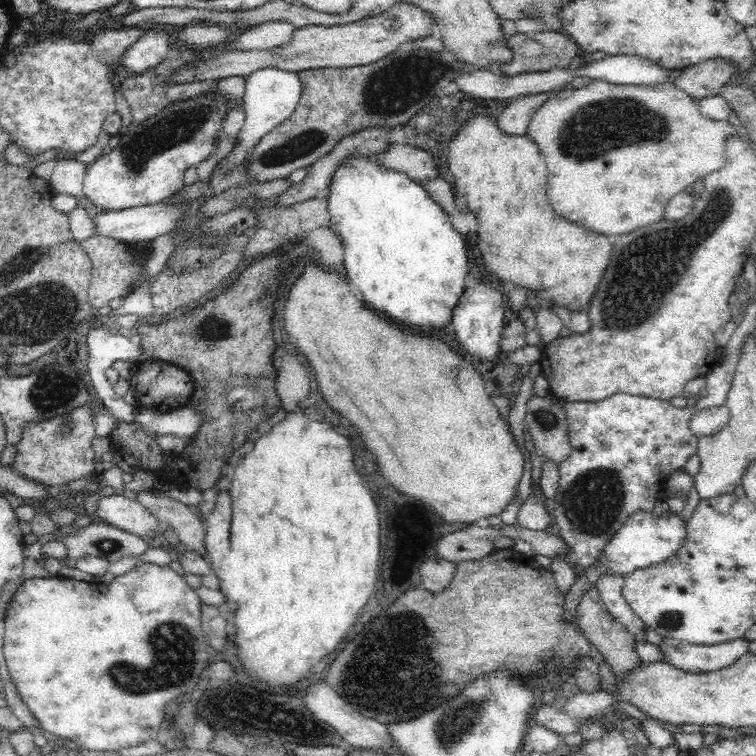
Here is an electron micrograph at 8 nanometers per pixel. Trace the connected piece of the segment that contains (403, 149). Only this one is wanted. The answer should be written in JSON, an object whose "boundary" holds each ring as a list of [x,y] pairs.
{"boundary":[[[390,144],[373,159],[378,165],[406,174],[416,183],[442,178],[432,156],[412,144]]]}

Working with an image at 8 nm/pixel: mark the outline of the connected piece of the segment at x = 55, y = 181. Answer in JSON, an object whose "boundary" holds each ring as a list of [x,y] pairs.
{"boundary":[[[60,159],[55,163],[53,174],[49,180],[52,194],[70,194],[82,196],[83,181],[87,172],[87,165],[77,159]]]}

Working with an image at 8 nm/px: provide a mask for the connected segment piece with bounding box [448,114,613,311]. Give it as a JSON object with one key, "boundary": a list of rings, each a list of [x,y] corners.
{"boundary":[[[478,114],[462,126],[448,146],[449,169],[455,181],[454,193],[467,203],[476,217],[480,238],[478,246],[486,268],[502,282],[534,290],[538,300],[544,298],[552,304],[560,304],[558,307],[566,307],[568,311],[588,308],[610,262],[613,244],[605,234],[572,224],[554,212],[546,197],[548,171],[540,149],[528,135],[506,135],[496,123],[496,119]]]}

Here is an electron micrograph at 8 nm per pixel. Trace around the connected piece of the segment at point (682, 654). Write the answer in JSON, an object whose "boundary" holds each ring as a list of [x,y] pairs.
{"boundary":[[[664,637],[659,646],[667,660],[678,669],[690,673],[710,673],[727,668],[748,653],[749,640],[744,637],[715,645],[690,645]]]}

